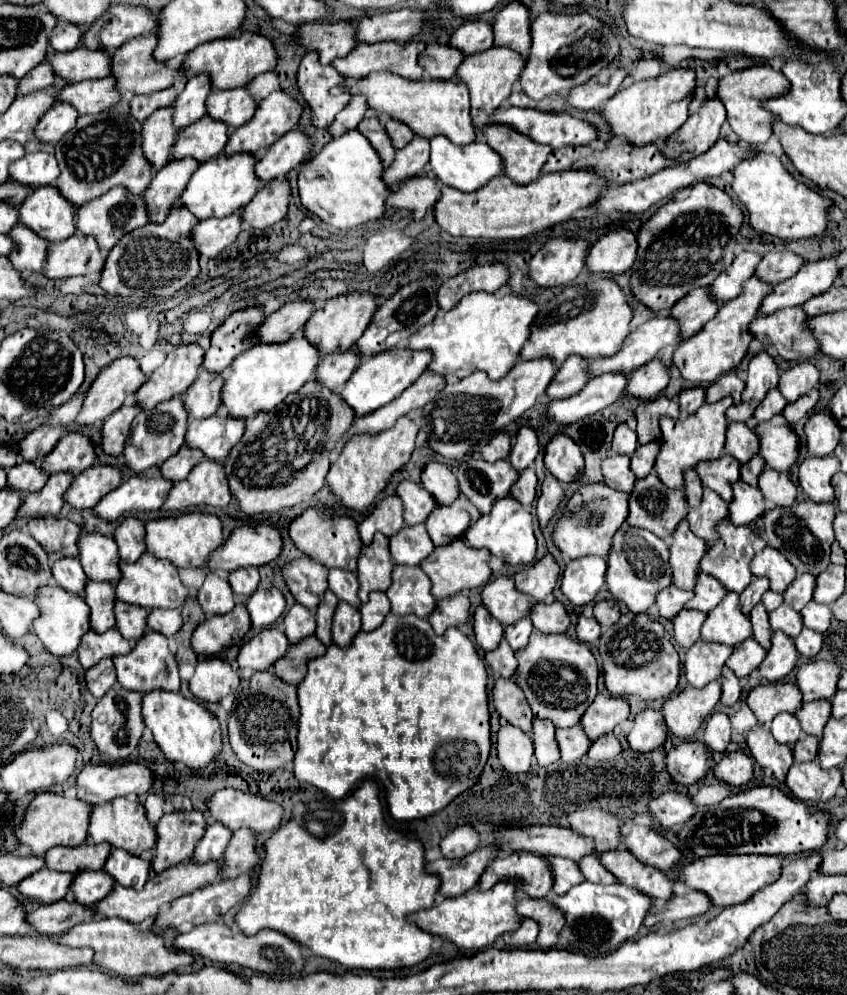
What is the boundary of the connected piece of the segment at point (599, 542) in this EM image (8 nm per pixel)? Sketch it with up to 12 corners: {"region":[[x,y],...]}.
{"region":[[584,484],[562,504],[554,544],[606,558],[628,494]]}

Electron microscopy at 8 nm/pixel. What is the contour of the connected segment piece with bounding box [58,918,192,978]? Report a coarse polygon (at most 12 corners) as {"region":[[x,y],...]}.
{"region":[[124,920],[80,922],[60,944],[94,950],[92,964],[164,976],[192,964],[154,932]]}

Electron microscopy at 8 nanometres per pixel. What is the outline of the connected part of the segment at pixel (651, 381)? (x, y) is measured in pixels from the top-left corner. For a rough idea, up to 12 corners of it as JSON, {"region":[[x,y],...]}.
{"region":[[650,360],[628,376],[624,394],[652,400],[670,380],[662,360]]}

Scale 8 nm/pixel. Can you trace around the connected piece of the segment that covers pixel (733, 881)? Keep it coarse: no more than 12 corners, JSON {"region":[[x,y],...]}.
{"region":[[714,854],[678,870],[714,906],[746,902],[780,876],[778,856]]}

